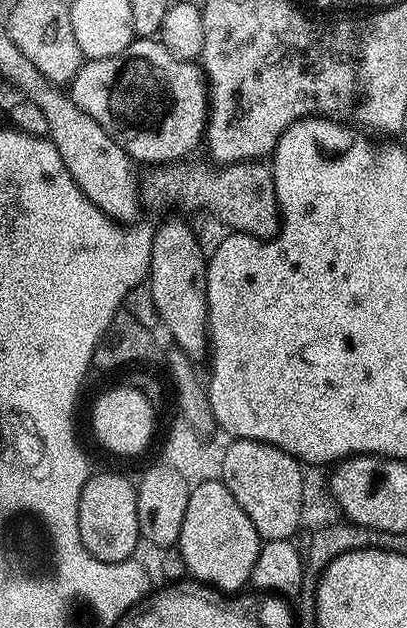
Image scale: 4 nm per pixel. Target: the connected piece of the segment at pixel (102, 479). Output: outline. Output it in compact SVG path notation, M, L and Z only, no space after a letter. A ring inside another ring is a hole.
M93 473L82 488L82 496L78 500L78 532L82 536L82 544L92 555L103 562L127 562L133 557L136 545L142 539L138 528L138 504L136 503L136 486L128 478L120 474Z

